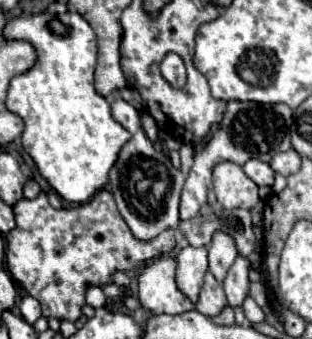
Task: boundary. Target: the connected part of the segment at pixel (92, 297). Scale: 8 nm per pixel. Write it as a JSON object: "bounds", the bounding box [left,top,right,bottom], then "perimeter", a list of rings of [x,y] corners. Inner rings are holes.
{"bounds":[86,286,107,308],"perimeter":[[[91,286],[86,292],[86,304],[96,308],[103,307],[107,298],[98,286]]]}

